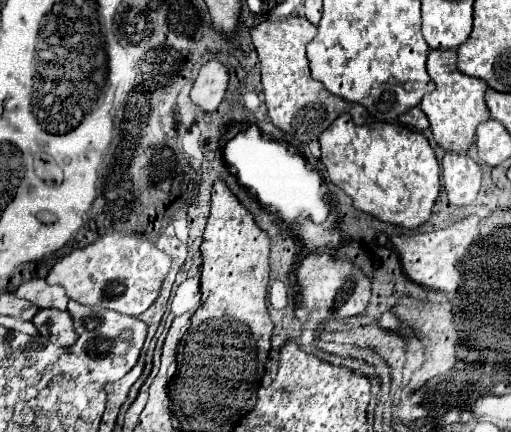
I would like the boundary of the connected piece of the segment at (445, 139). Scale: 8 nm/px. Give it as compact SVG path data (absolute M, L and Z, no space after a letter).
M430 50L426 70L428 76L434 80L436 90L422 98L420 108L428 116L434 140L446 152L466 154L474 142L476 126L490 118L488 106L484 102L484 92L488 84L484 84L484 80L470 78L456 70L456 50Z

